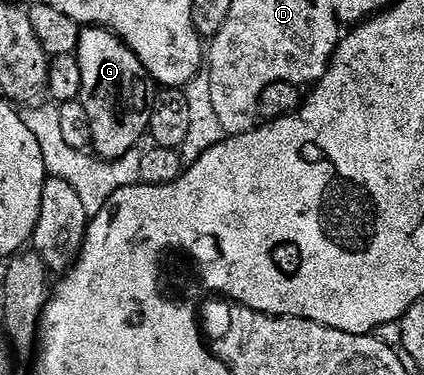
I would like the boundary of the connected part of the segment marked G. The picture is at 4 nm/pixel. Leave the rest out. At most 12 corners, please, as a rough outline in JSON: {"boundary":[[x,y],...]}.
{"boundary":[[105,26],[81,29],[92,148],[116,160],[151,127],[152,81]]}

